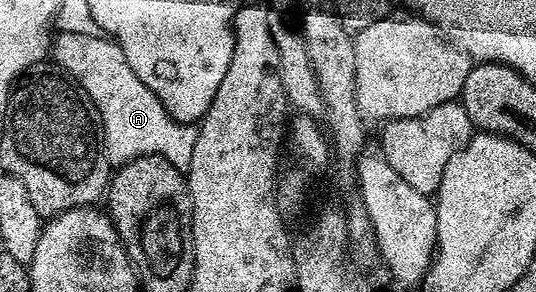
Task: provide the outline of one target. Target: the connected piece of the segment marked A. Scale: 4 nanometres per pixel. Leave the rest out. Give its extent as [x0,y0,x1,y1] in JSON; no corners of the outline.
[50,32,197,172]

